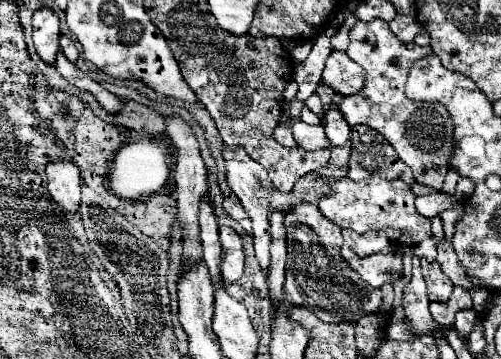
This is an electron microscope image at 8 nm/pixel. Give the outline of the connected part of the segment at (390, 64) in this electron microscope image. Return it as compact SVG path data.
M357 21L349 29L347 55L365 69L365 85L359 93L343 97L339 109L347 123L367 125L379 131L397 151L401 161L411 167L413 177L419 185L431 185L435 189L443 187L447 161L451 157L453 141L453 121L447 109L439 103L421 103L405 97L405 81L411 65L425 55L431 55L431 47L419 47L415 43L399 41L385 21L361 23Z

